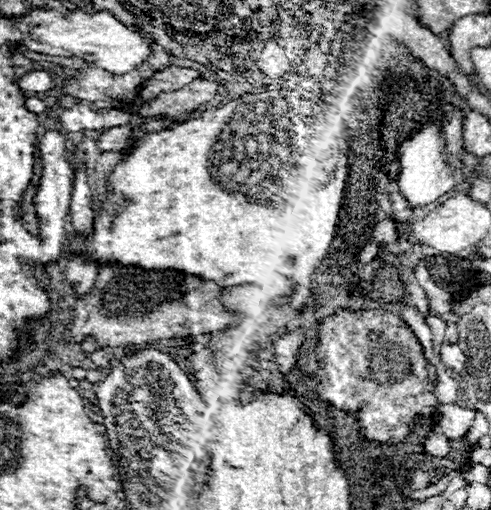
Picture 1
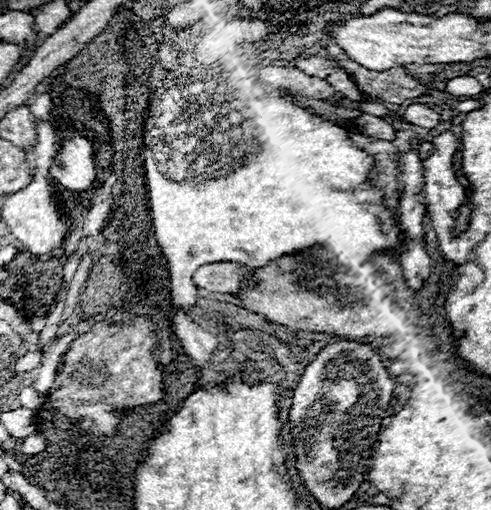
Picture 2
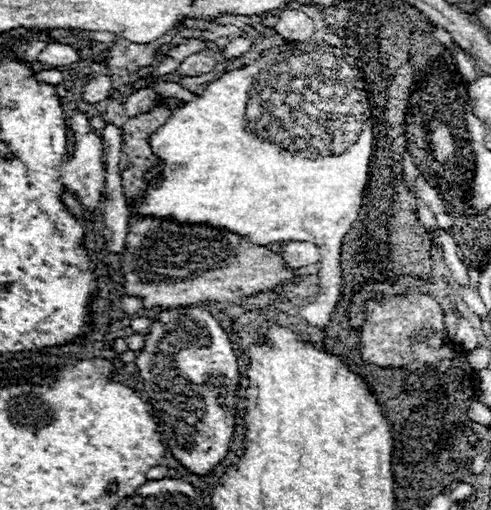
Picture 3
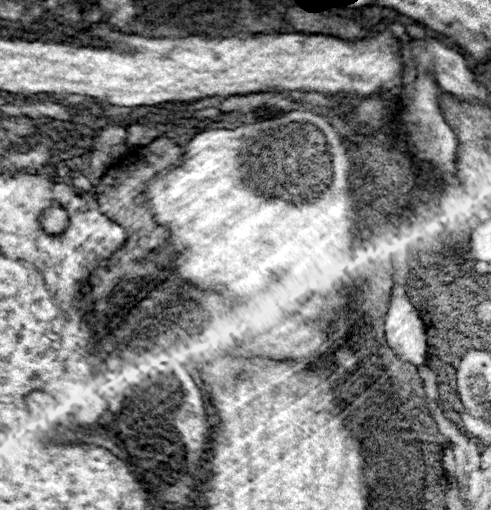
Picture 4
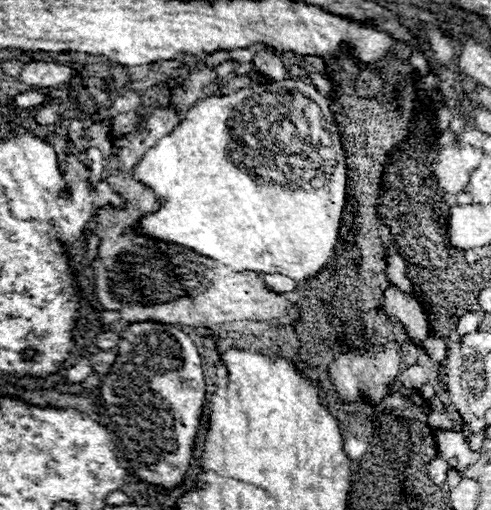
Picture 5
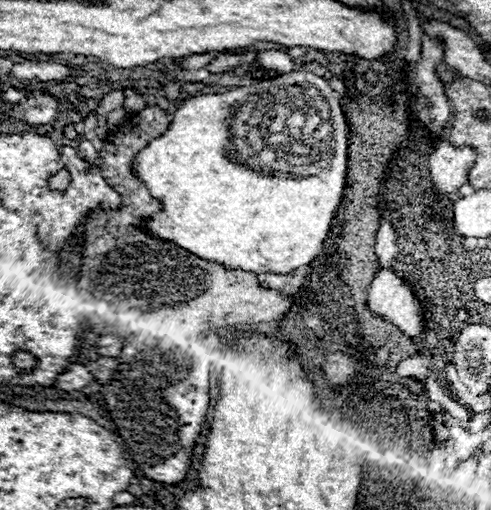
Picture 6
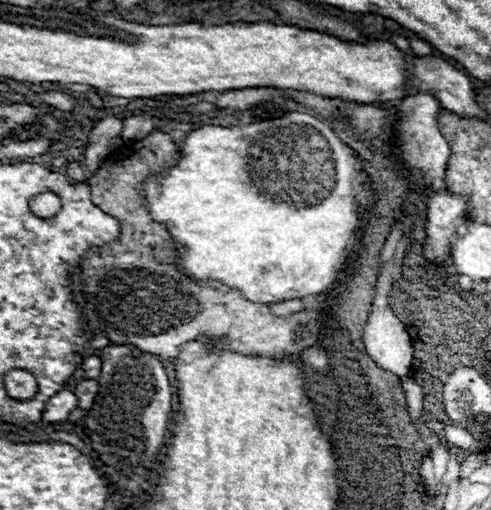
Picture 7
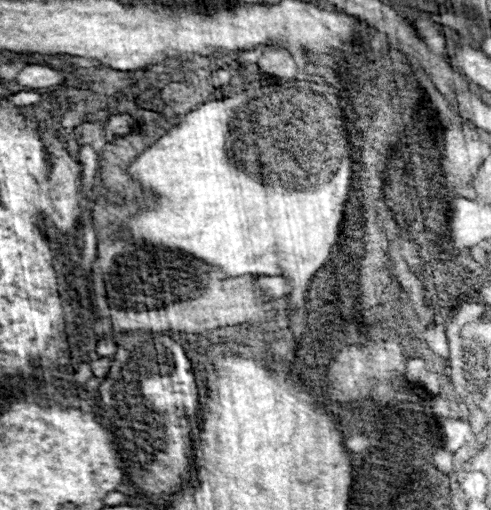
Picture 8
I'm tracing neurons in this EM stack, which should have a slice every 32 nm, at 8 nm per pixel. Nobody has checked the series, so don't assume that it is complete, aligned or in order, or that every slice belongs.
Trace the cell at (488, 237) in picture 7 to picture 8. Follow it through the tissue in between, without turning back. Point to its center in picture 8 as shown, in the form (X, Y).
(470, 222)

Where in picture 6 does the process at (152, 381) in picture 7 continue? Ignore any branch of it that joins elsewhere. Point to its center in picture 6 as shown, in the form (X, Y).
(164, 397)

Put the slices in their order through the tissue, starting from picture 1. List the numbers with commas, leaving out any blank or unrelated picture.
1, 2, 3, 8, 5, 6, 4, 7

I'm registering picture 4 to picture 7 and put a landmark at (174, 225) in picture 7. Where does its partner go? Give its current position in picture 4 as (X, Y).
(177, 225)

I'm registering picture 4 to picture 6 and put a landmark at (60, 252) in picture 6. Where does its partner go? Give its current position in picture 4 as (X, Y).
(72, 300)

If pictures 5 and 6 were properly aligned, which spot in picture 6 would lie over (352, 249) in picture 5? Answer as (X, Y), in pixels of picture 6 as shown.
(341, 242)

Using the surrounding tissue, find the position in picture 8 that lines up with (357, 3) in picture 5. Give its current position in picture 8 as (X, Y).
(366, 2)

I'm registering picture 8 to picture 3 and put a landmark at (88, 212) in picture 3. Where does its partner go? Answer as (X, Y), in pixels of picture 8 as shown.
(59, 235)

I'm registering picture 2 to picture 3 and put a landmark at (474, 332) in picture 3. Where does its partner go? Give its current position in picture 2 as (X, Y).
(35, 379)

